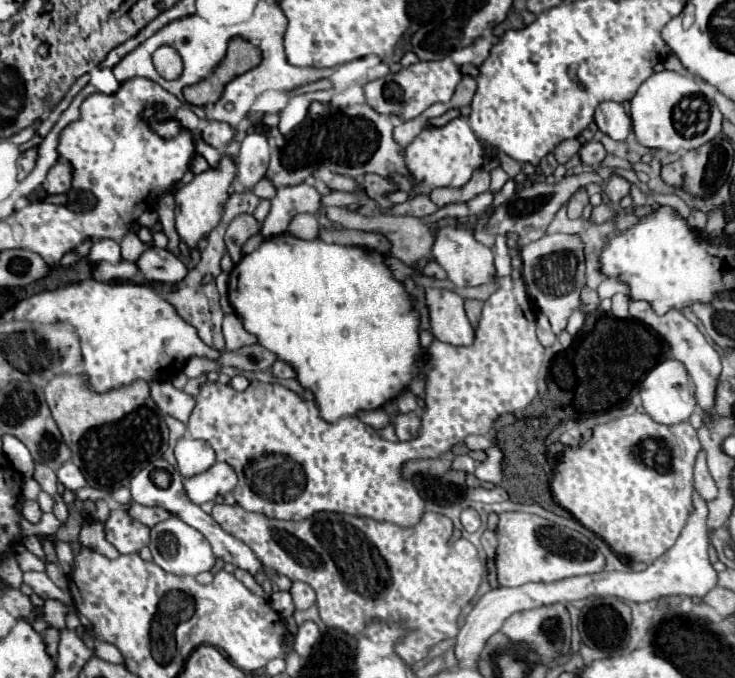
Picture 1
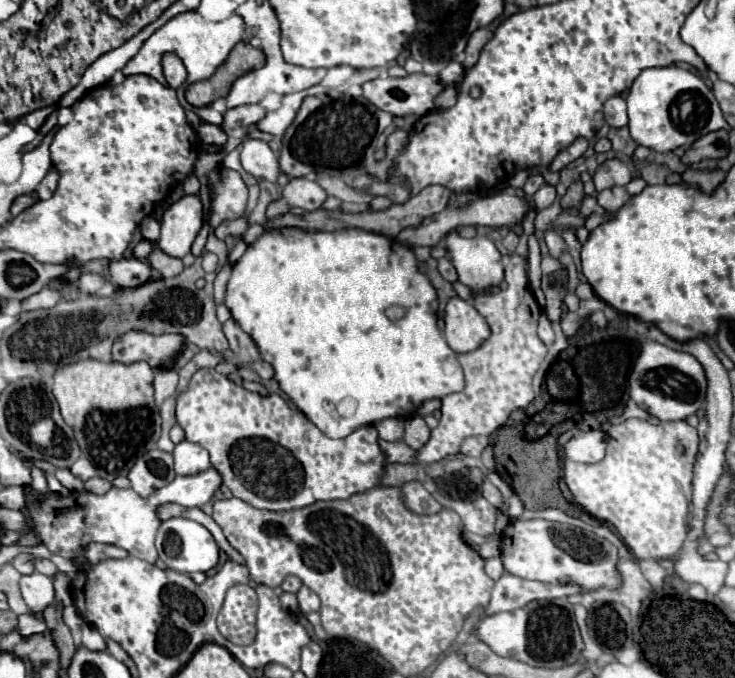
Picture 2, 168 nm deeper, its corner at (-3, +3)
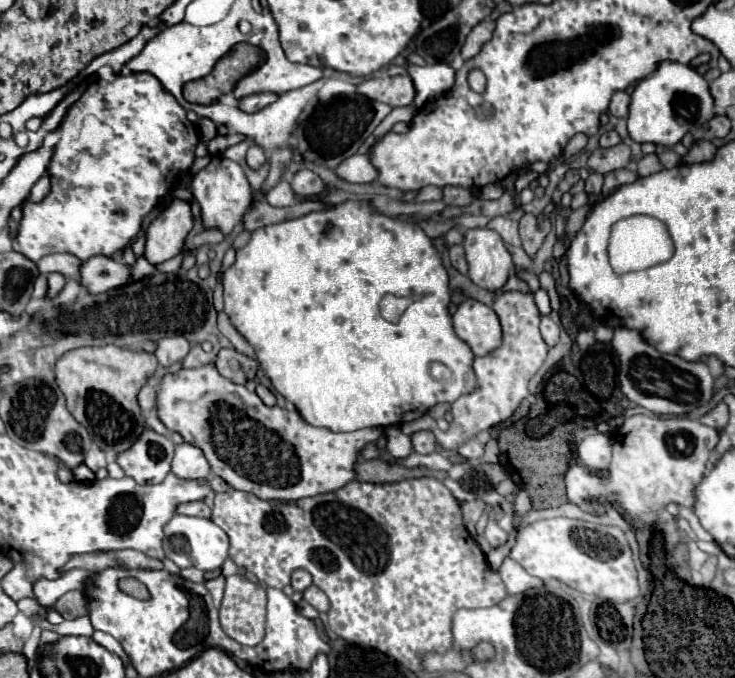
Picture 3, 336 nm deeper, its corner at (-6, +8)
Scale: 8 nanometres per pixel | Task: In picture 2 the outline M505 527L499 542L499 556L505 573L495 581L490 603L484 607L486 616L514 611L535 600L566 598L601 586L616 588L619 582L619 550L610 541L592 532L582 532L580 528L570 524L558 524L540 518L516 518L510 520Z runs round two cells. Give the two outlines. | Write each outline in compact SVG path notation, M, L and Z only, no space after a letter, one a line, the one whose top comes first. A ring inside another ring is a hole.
M510 520L501 532L499 550L505 572L549 584L580 585L583 591L590 592L596 588L614 589L618 584L617 563L619 550L610 541L592 534L582 532L570 524L558 524L548 520Z
M505 572L498 581L495 581L490 603L484 607L486 608L484 614L494 616L500 612L523 608L535 600L566 598L572 594L580 594L582 591L583 588L574 583L549 584L537 580L525 580Z

